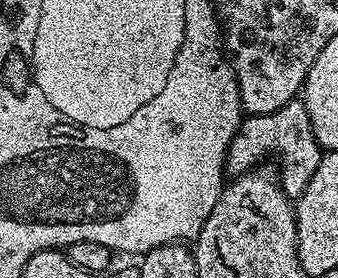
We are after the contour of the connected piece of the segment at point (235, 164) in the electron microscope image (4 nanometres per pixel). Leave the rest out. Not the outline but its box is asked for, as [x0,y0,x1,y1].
[224,98,322,201]

